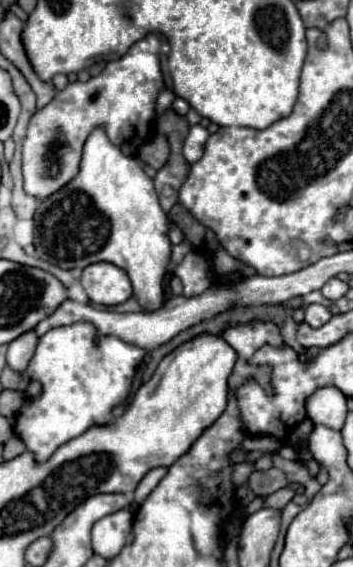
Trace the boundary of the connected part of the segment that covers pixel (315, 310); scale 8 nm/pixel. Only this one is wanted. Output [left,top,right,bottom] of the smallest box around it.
[306,305,332,327]

